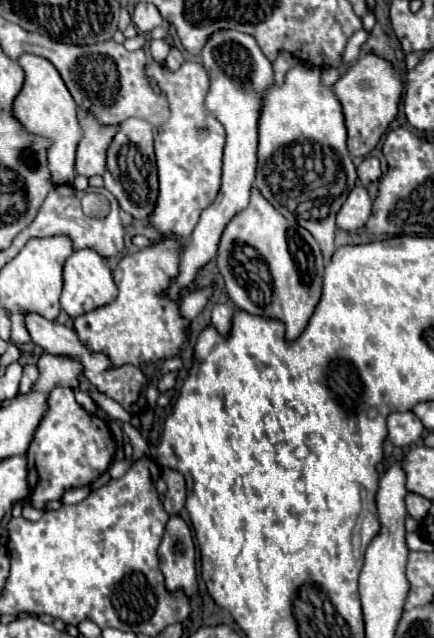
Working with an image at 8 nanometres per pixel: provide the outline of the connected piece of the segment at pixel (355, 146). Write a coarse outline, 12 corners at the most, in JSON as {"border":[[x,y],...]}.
{"border":[[373,53],[337,79],[351,155],[365,157],[399,111],[403,83]]}

